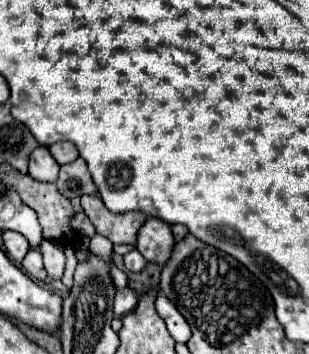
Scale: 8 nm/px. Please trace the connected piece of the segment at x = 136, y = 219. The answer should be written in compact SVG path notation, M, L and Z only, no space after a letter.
M85 195L81 197L81 205L85 209L85 215L93 223L95 231L103 237L107 237L111 243L129 243L135 245L137 233L141 225L145 223L147 215L143 211L133 211L133 213L109 213L105 209L103 201L99 195Z

